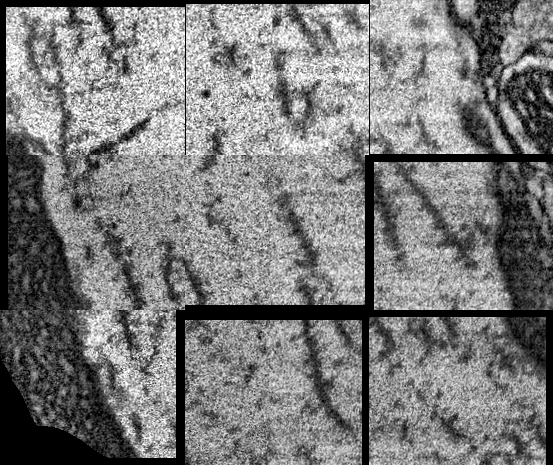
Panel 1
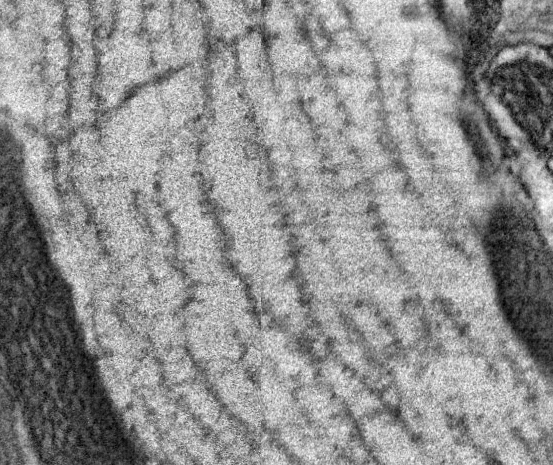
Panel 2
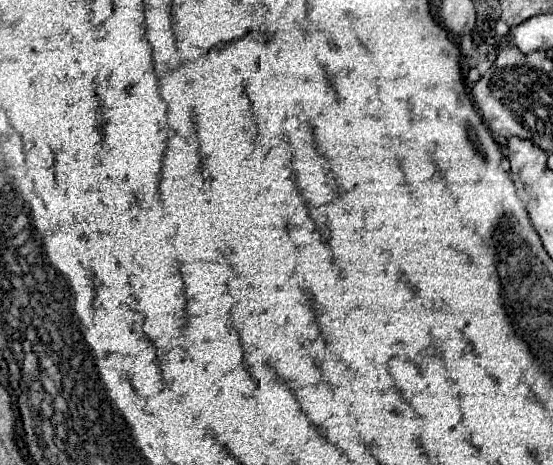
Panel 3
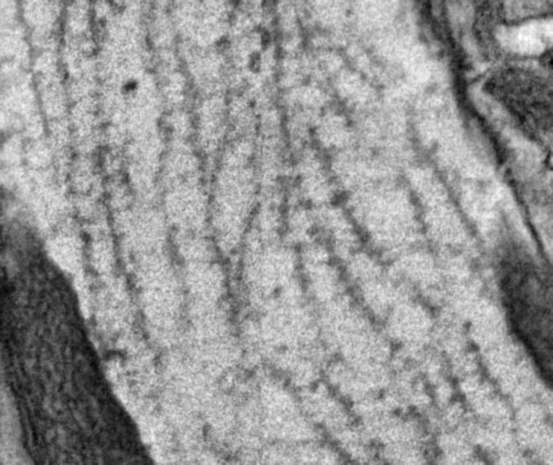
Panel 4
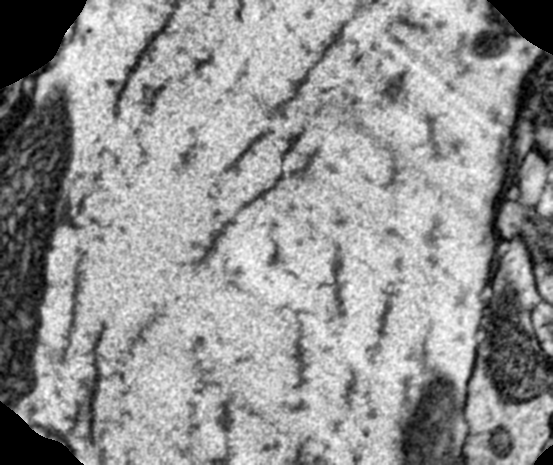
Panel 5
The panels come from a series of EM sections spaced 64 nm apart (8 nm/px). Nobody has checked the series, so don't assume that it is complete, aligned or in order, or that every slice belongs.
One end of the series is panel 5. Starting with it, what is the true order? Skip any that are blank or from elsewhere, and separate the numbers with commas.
5, 4, 3, 2, 1

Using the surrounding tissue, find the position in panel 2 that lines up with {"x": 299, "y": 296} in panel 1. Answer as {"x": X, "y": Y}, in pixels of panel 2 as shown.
{"x": 290, "y": 287}

